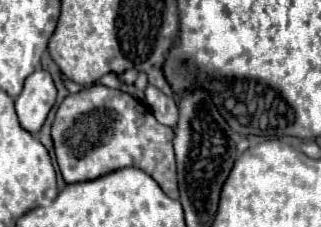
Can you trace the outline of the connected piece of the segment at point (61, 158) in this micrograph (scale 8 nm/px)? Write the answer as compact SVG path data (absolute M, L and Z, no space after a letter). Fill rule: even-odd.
M94 84L82 92L68 94L58 106L56 118L52 122L52 142L58 160L58 168L66 184L96 180L120 168L140 168L152 176L168 198L178 196L176 178L176 158L172 150L174 130L162 126L150 112L150 108L134 100L128 92L114 90L102 84ZM100 118L108 120L102 140L92 148L92 128L102 128Z

